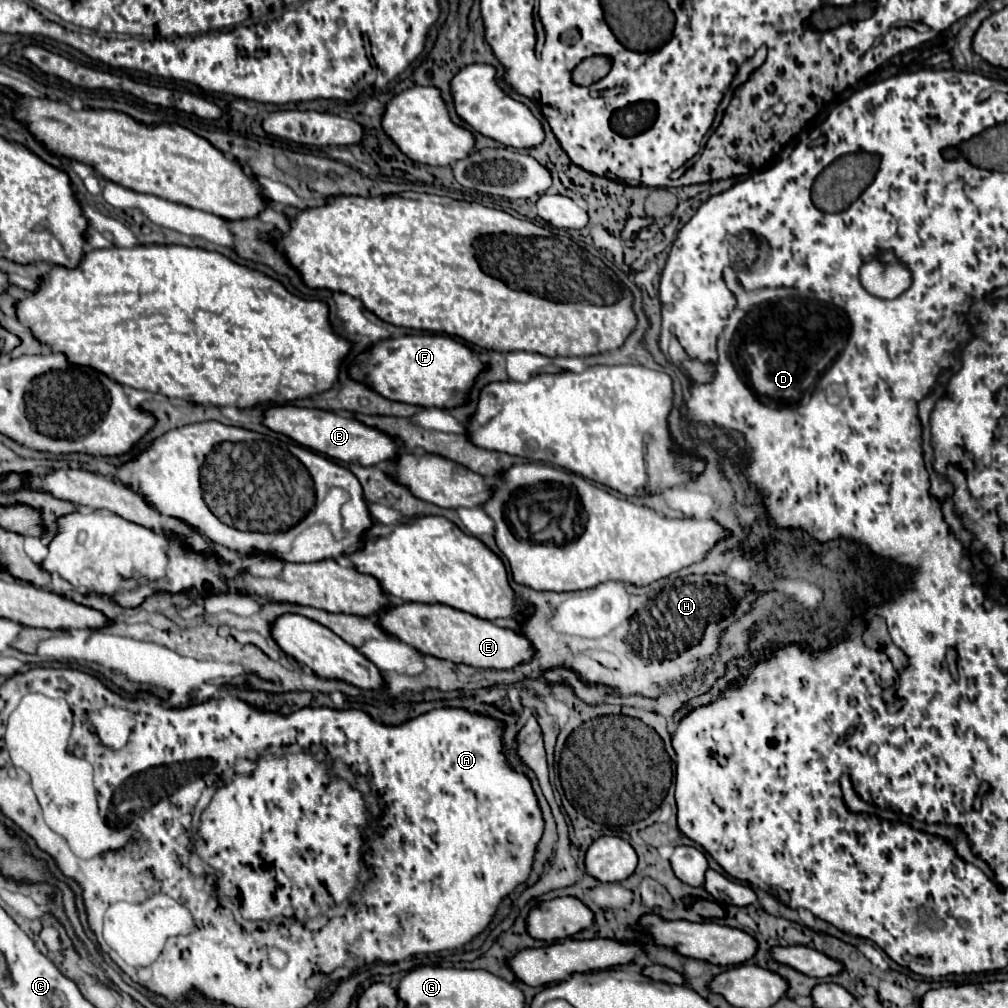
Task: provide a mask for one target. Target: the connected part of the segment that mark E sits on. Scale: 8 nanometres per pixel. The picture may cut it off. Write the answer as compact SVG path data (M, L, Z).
M424 603L392 605L378 619L378 625L386 633L420 649L426 655L448 659L454 663L466 663L478 669L512 669L516 665L532 661L536 655L536 649L526 635L514 629L498 627L486 619L452 609L448 605L424 605Z

